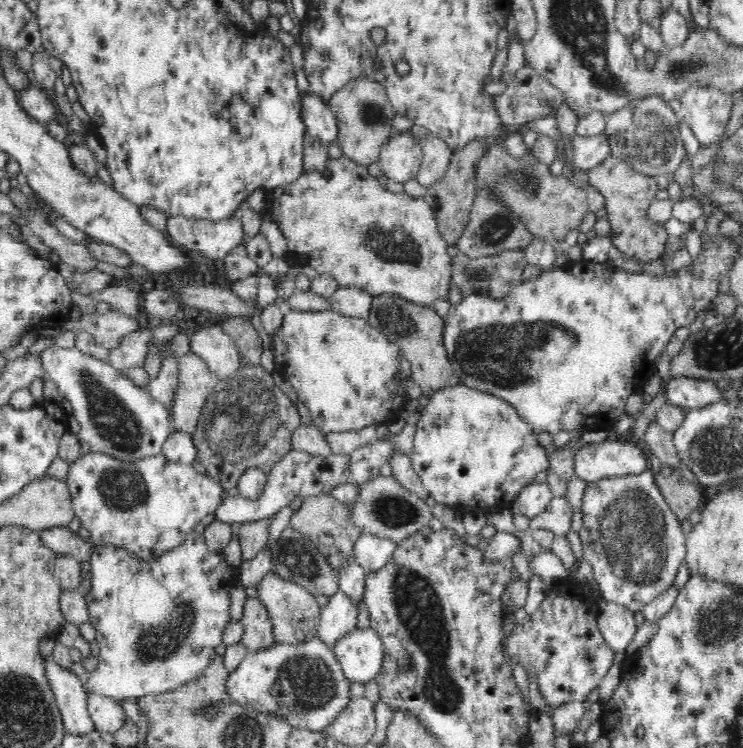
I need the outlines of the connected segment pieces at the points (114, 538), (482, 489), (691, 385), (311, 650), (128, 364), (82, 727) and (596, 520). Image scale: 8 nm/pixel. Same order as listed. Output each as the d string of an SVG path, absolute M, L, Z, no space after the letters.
M100 451L81 453L76 461L70 463L66 480L70 504L81 526L91 532L90 541L94 543L109 542L123 546L142 558L150 558L170 550L180 544L186 532L206 514L212 514L220 504L227 491L218 480L211 479L202 472L194 470L192 465L182 465L168 461L160 455L148 456L136 461L122 461L110 454Z
M459 384L456 387L438 390L432 398L429 398L427 405L421 411L421 417L417 423L417 429L413 439L414 447L409 456L412 460L412 467L414 467L416 474L420 475L421 481L423 482L425 495L432 502L437 502L444 506L457 507L458 509L461 509L462 506L468 506L468 508L472 508L472 510L484 509L488 508L488 506L495 505L506 508L510 506L521 488L524 488L526 484L530 484L530 482L536 480L536 474L538 474L538 472L549 469L547 453L538 443L536 437L537 434L531 432L530 427L520 420L520 417L518 417L508 402L492 394L470 389L463 384Z
M678 378L670 380L665 392L667 402L681 409L700 409L726 398L724 391L709 379Z
M318 637L275 641L272 646L250 651L230 673L227 685L229 696L240 704L271 711L296 729L316 732L322 731L350 700L349 680L336 658L335 649L321 643Z
M140 327L122 336L115 348L108 350L108 362L126 372L130 368L142 367L149 348L152 346L152 328Z
M40 654L40 659L44 667L44 679L54 693L63 726L71 732L88 732L95 728L87 711L84 679L72 673L69 667L56 661L50 662L48 657Z
M651 468L640 474L620 474L620 476L608 476L600 478L600 480L594 480L594 482L586 482L586 486L582 490L582 498L580 498L580 512L582 512L582 526L577 533L580 537L580 543L582 543L582 557L592 564L592 582L596 582L596 590L598 590L607 603L616 603L617 605L630 608L632 611L641 611L642 607L657 598L657 595L662 590L674 583L678 568L680 568L682 561L685 560L687 555L687 535L682 531L681 521L674 514L674 511L662 494L661 488L657 483L656 474L653 474Z

